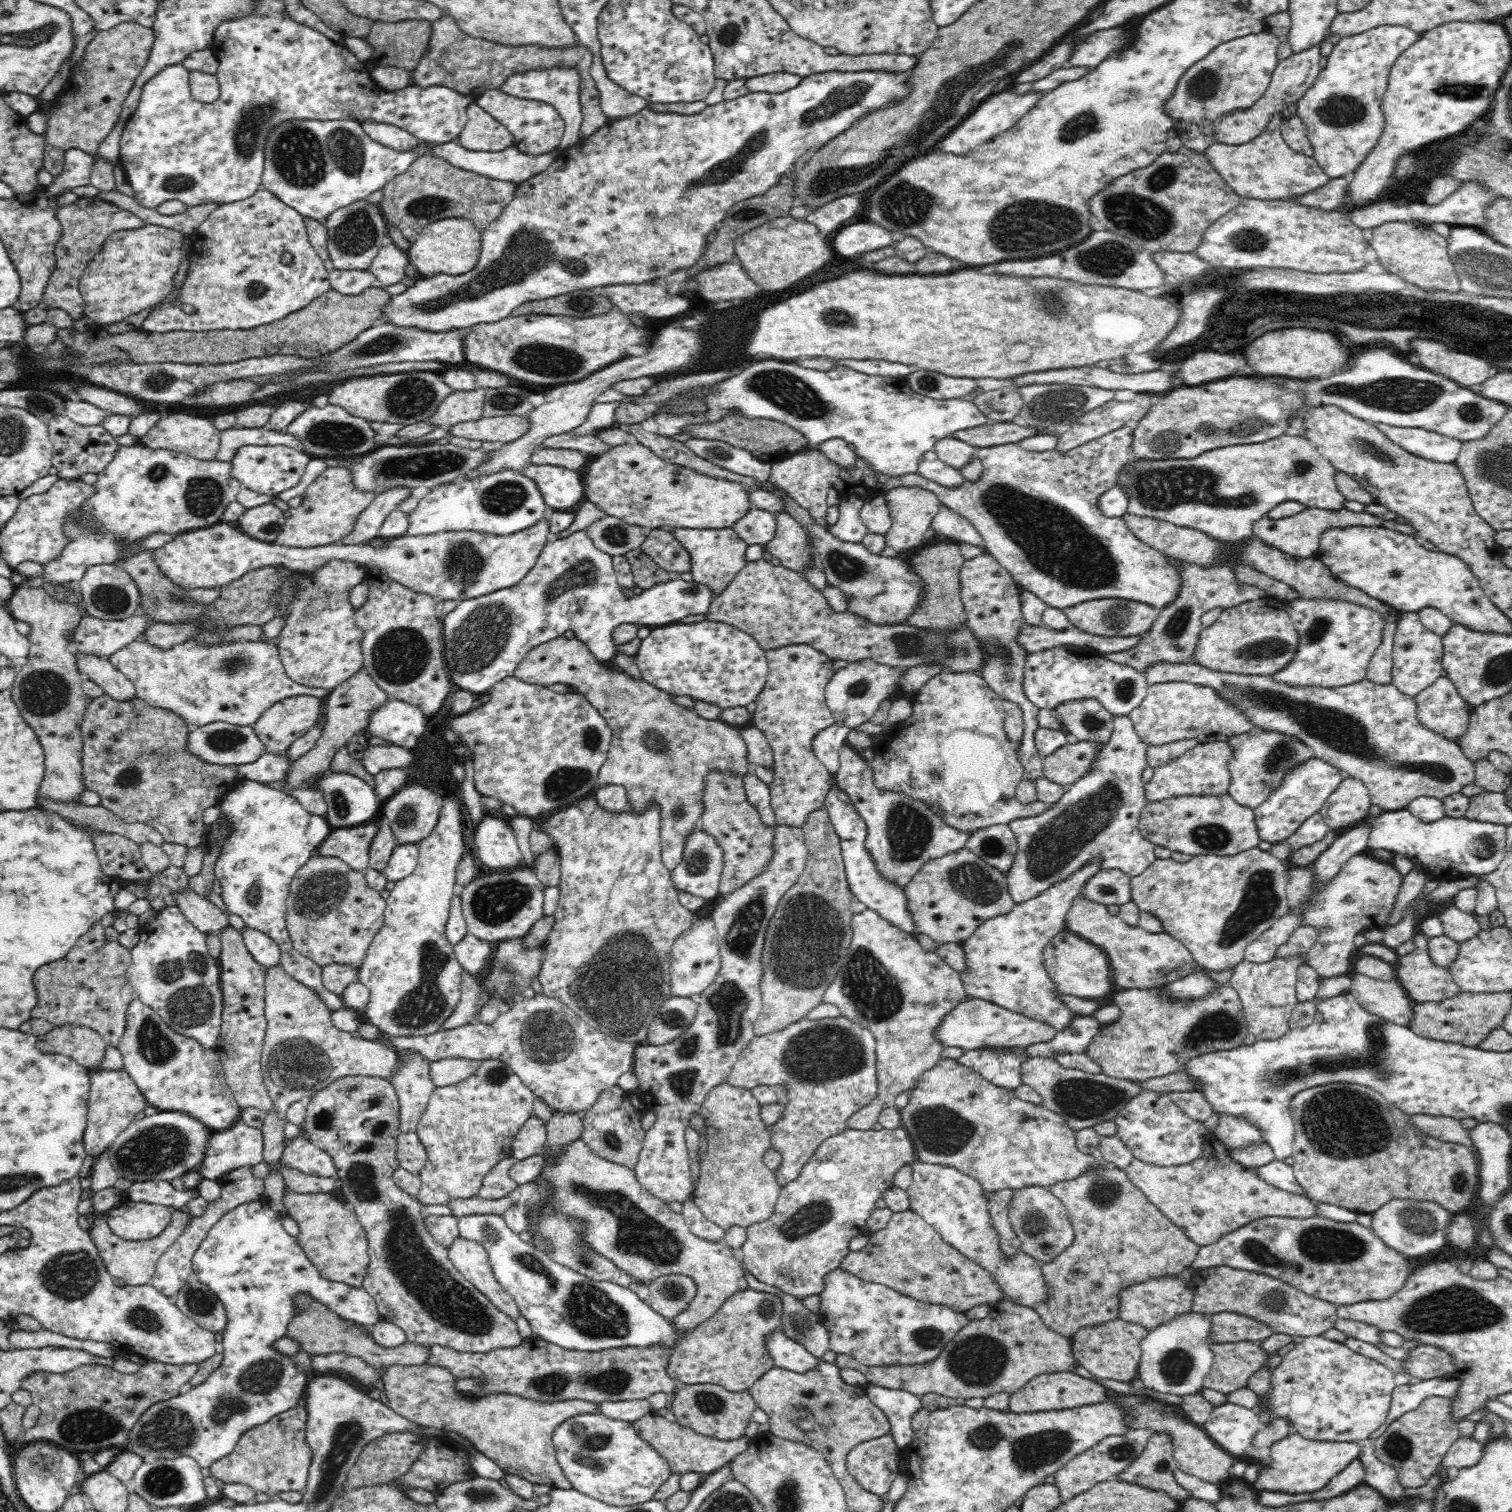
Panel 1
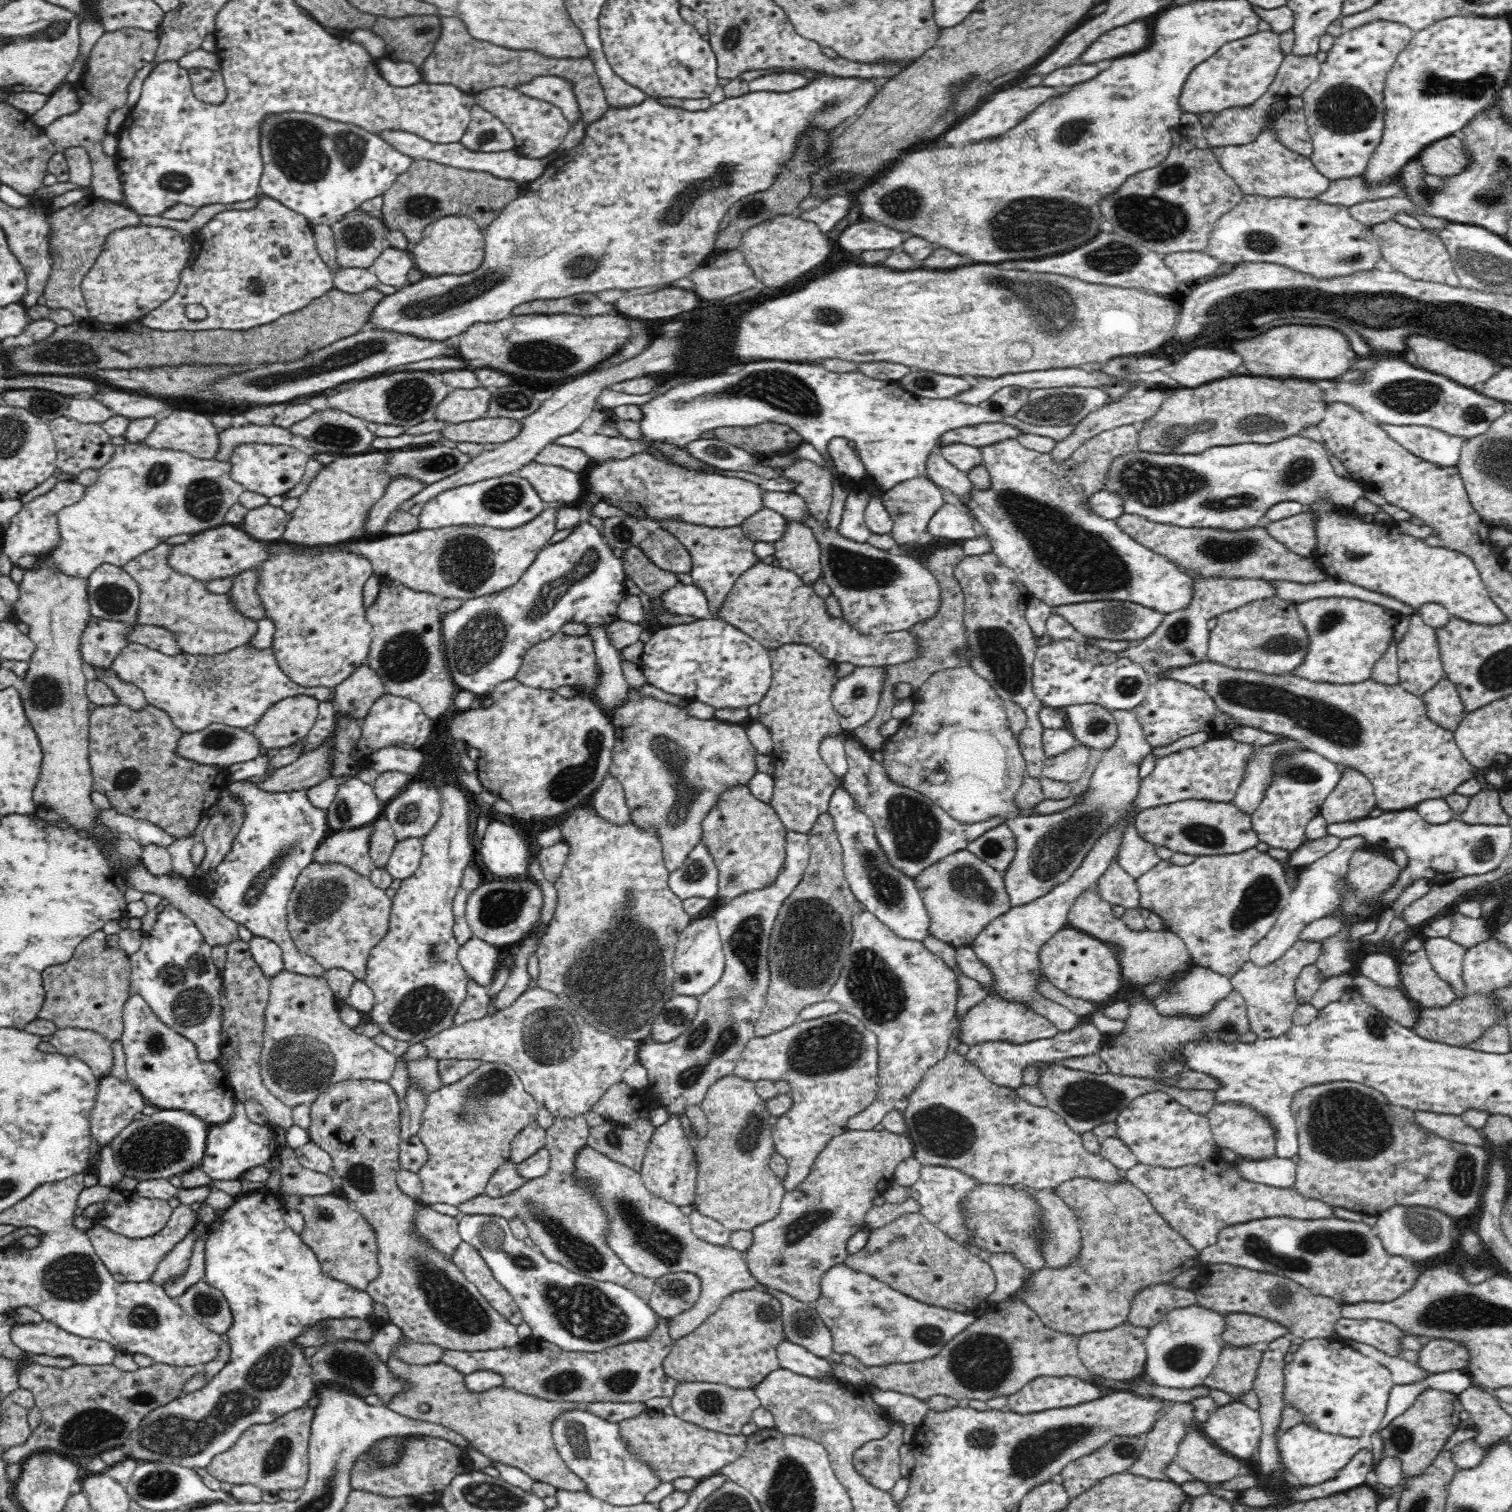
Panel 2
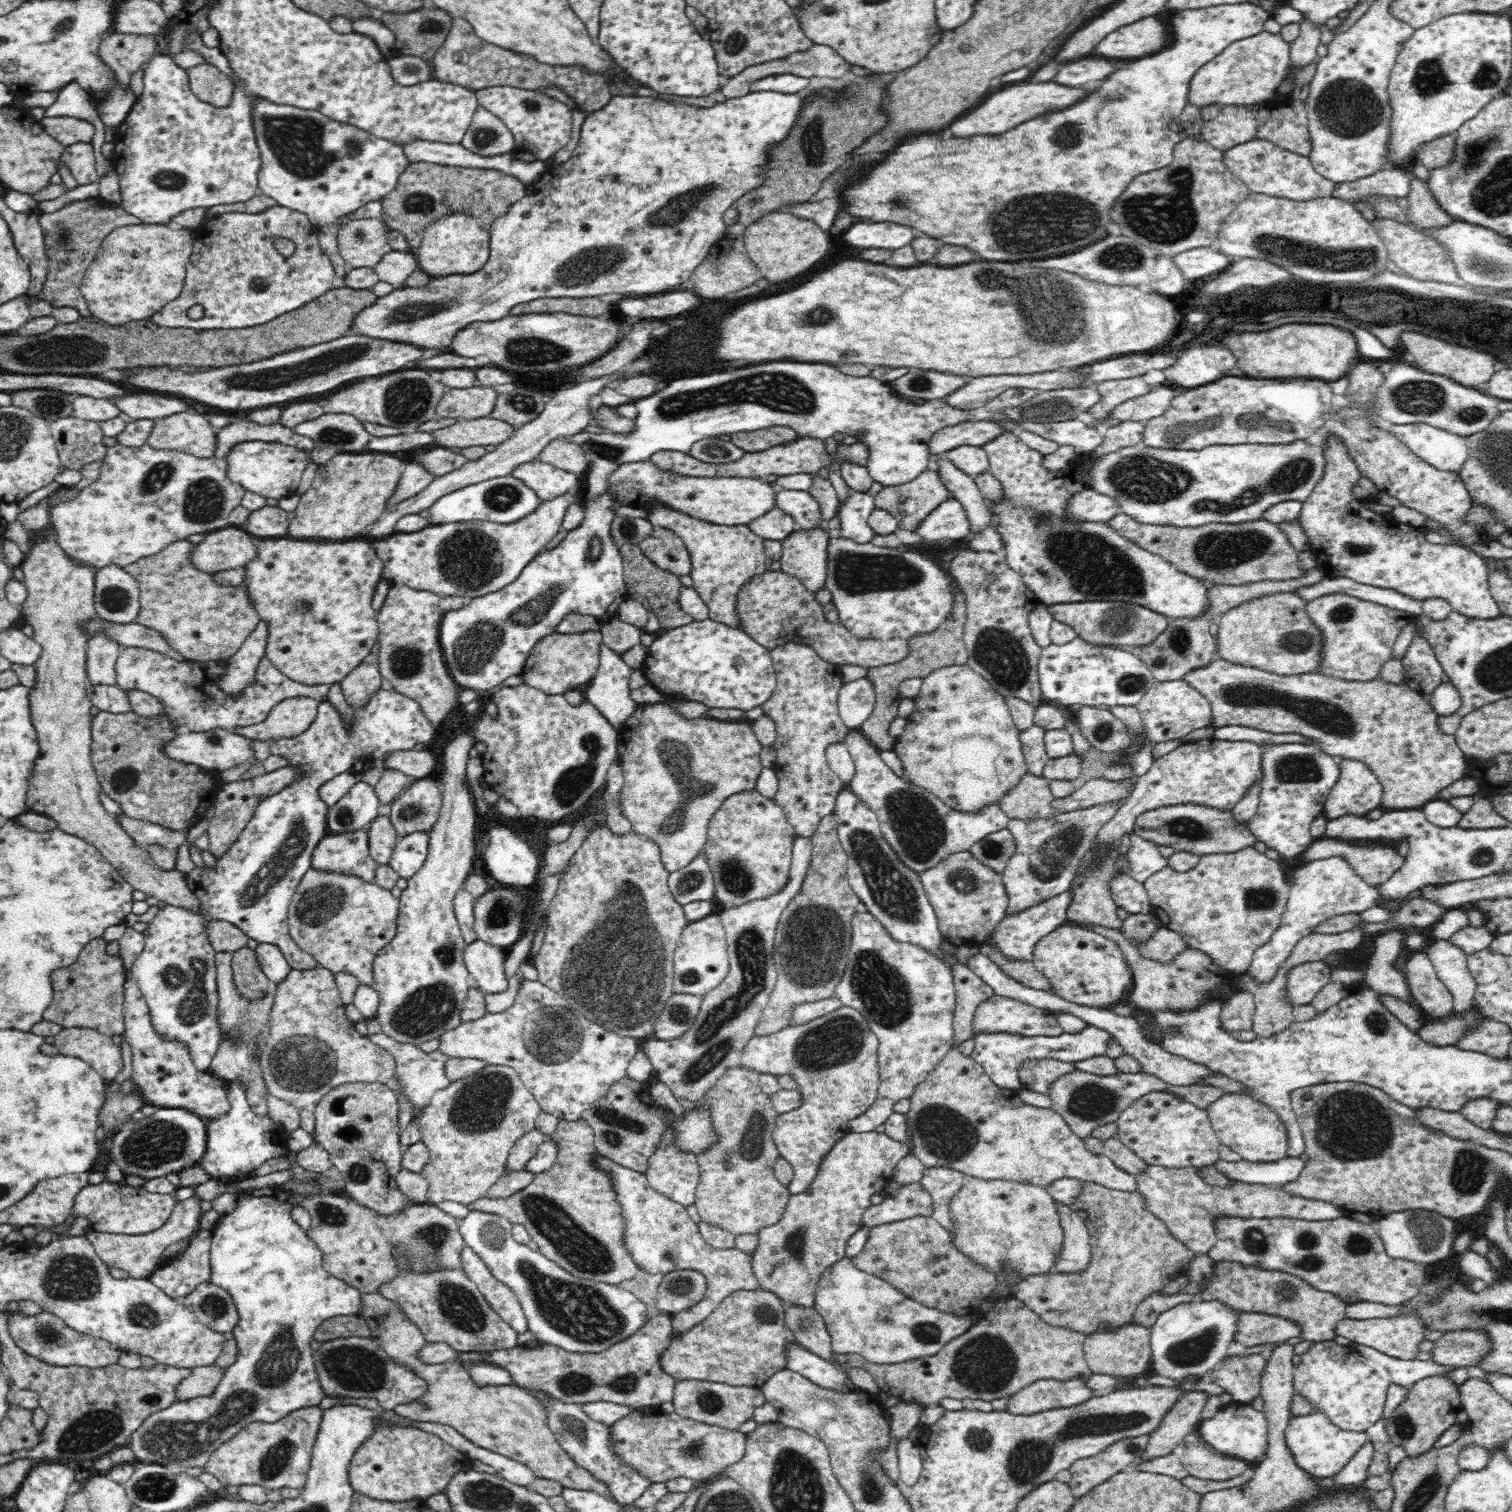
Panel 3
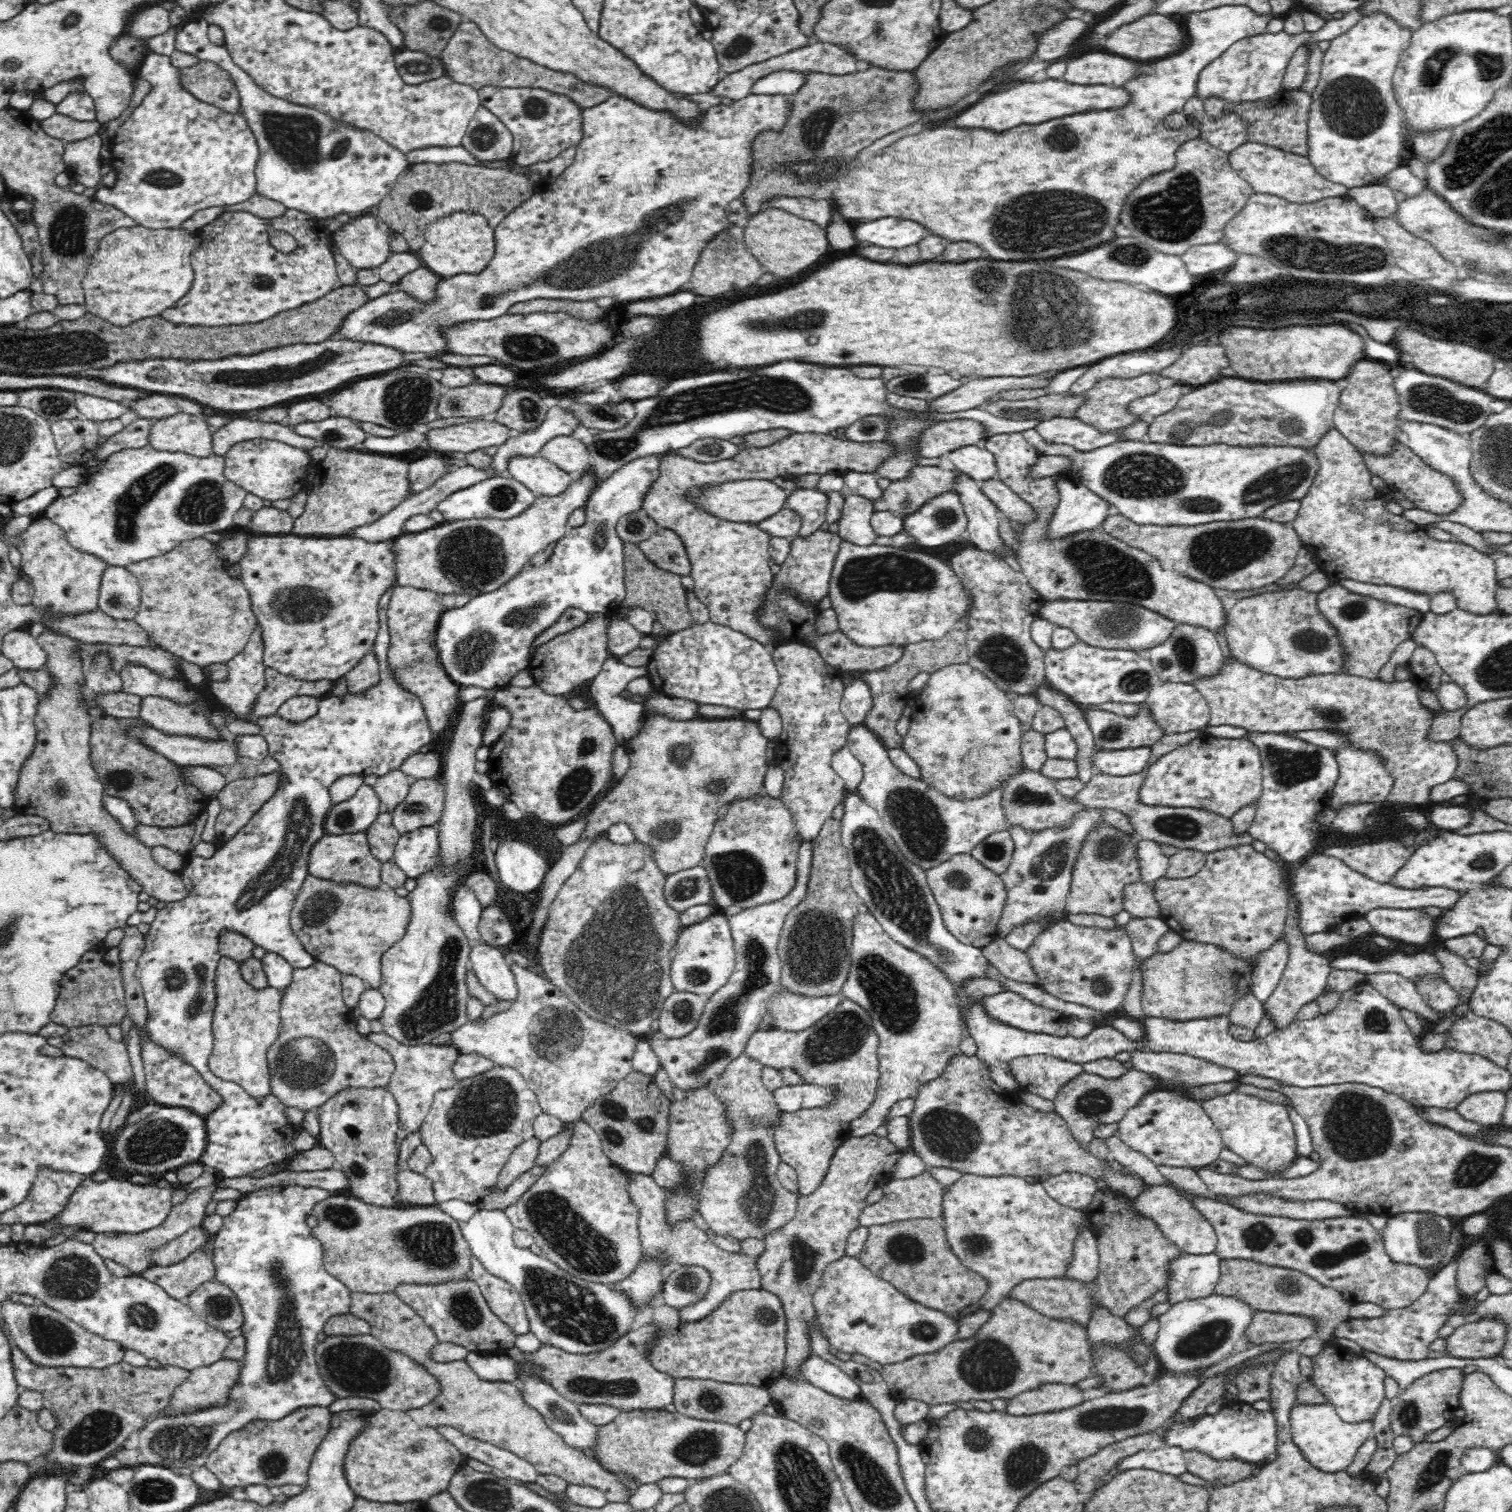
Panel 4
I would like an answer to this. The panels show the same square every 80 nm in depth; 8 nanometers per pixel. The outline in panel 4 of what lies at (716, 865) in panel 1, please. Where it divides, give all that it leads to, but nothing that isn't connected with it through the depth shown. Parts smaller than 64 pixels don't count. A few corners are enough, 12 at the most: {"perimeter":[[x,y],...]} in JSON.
{"perimeter":[[703,865],[669,874],[664,901],[678,914],[712,904]]}

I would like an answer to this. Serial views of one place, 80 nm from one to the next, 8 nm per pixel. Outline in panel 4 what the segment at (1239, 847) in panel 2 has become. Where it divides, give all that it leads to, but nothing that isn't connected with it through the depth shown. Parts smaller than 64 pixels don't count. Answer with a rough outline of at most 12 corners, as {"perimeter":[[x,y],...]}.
{"perimeter":[[1145,773],[1094,775],[1075,796],[1115,808],[1141,840],[1204,853],[1238,846],[1231,819],[1144,804]]}

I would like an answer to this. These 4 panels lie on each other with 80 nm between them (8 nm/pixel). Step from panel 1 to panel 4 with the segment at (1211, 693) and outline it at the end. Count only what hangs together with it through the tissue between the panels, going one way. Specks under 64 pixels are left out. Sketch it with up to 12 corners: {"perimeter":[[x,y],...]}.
{"perimeter":[[1162,683],[1144,702],[1165,734],[1209,725],[1208,701],[1188,683]]}

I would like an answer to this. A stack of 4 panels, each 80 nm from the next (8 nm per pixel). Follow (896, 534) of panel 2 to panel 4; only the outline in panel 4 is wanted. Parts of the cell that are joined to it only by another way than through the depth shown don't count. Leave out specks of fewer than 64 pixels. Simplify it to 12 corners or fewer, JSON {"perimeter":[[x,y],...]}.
{"perimeter":[[916,466],[892,481],[874,511],[898,517],[954,491],[957,473]]}

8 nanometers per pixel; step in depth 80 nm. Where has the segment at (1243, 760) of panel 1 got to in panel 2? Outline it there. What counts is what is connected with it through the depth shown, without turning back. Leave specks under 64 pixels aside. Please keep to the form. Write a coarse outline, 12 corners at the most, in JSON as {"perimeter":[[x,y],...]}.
{"perimeter":[[1284,739],[1256,747],[1232,803],[1251,815],[1272,780],[1272,760],[1299,745]]}

